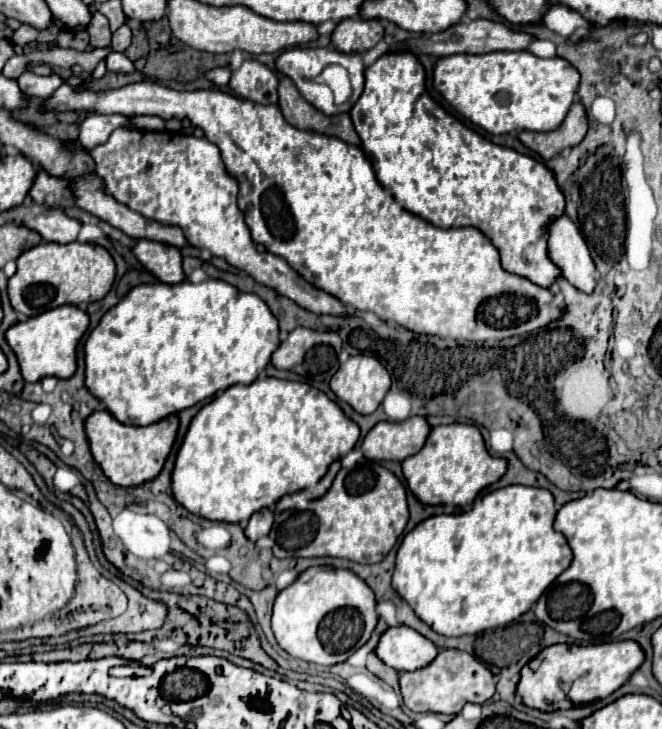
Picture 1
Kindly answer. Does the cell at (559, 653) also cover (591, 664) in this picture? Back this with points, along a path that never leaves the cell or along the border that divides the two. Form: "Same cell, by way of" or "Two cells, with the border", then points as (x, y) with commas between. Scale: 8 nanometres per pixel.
Same cell, by way of (582, 668)

